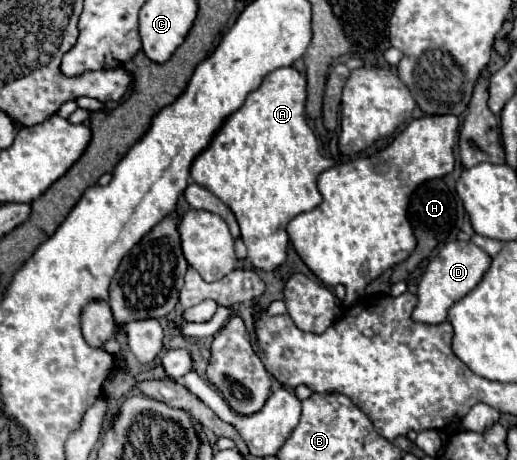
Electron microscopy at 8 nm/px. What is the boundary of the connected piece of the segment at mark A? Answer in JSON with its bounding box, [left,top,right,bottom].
[191,66,331,270]

